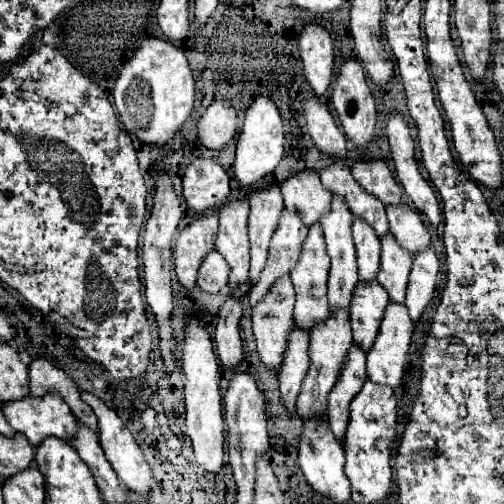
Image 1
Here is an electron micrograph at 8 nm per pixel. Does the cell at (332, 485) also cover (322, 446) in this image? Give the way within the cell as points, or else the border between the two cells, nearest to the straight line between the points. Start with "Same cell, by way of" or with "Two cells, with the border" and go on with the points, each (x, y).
Same cell, by way of (328, 465)

